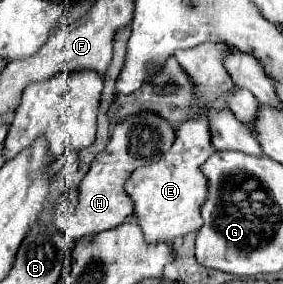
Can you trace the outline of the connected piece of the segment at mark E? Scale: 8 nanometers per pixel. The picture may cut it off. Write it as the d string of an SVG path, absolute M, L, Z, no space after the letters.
M191 118L179 126L175 142L167 154L161 154L157 162L141 166L131 174L129 182L125 184L125 194L133 200L133 218L139 220L147 244L171 244L175 238L201 228L203 220L199 208L207 198L207 180L199 166L213 152L215 148L211 146L207 118Z

